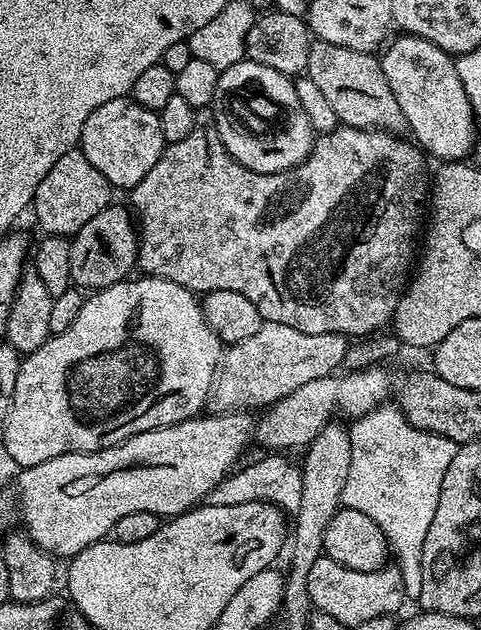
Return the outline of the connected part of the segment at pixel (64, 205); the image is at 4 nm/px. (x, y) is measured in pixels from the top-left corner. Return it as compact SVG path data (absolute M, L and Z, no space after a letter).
M75 148L64 152L64 156L60 156L60 160L52 164L48 176L40 180L40 188L36 188L34 193L32 214L34 210L34 218L43 235L72 236L77 230L84 228L84 224L88 224L88 220L92 220L96 212L111 205L110 193L110 181L100 172L96 172L96 168L92 168L88 156L84 156L81 149Z

